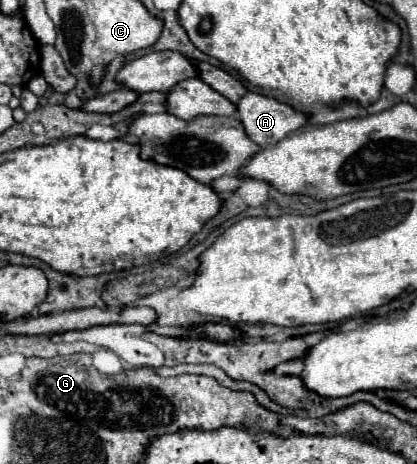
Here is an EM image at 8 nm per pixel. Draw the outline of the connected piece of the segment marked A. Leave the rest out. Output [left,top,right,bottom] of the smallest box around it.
[237,92,307,146]

